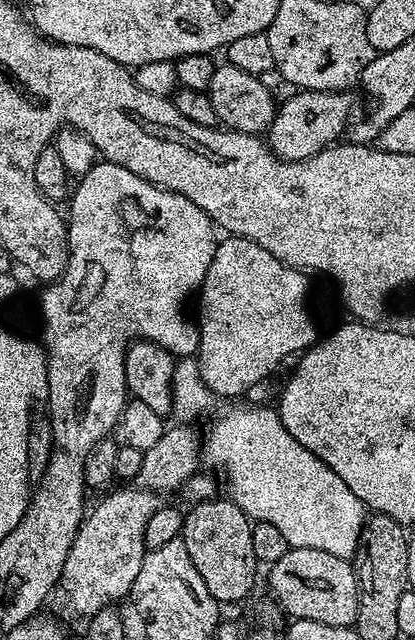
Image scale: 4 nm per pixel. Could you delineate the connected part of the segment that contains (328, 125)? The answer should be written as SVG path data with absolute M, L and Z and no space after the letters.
M300 90L289 102L279 104L265 133L266 143L283 160L304 160L324 152L346 133L351 116L350 91L312 92Z

